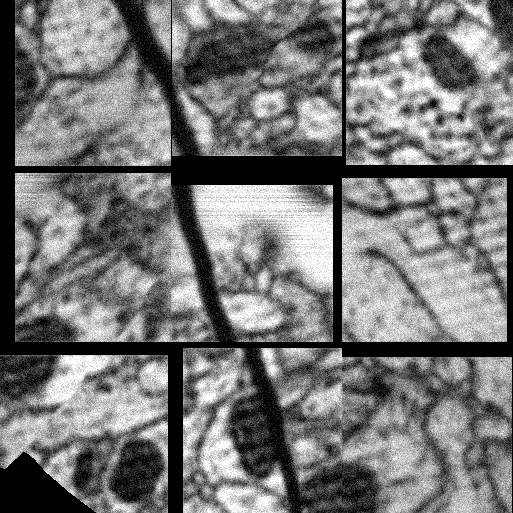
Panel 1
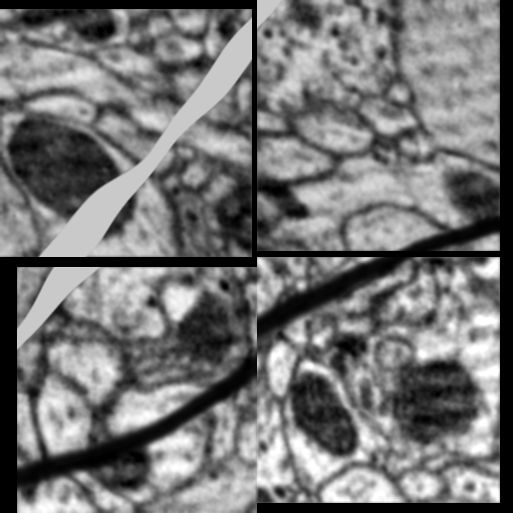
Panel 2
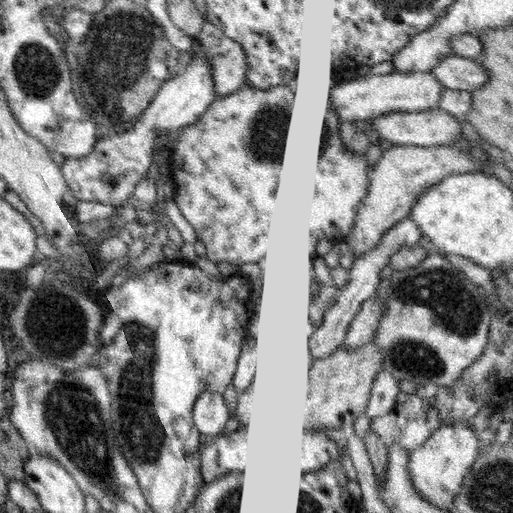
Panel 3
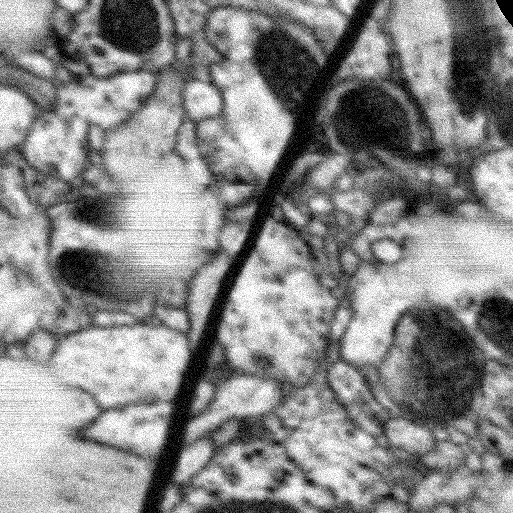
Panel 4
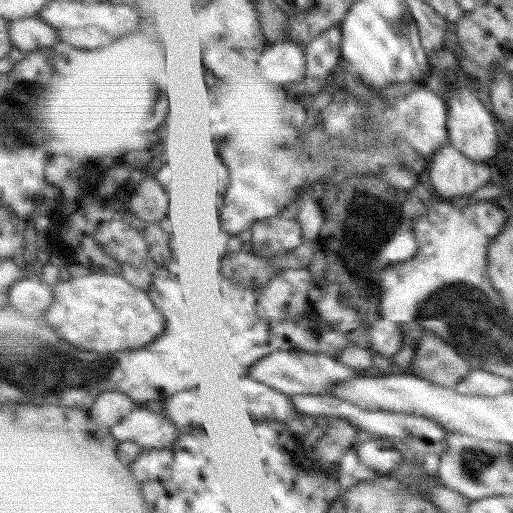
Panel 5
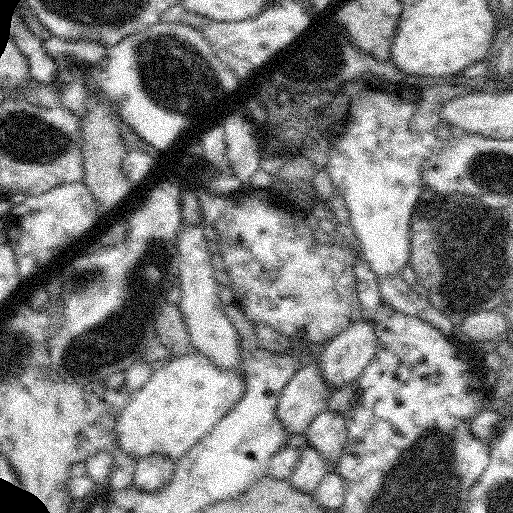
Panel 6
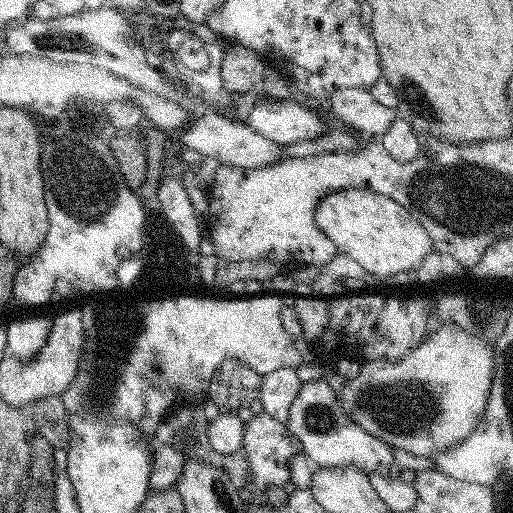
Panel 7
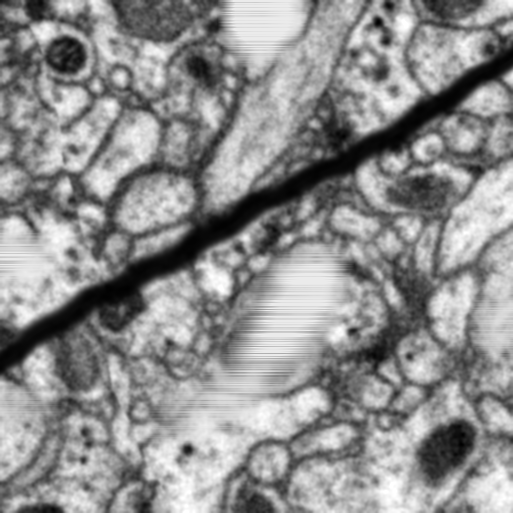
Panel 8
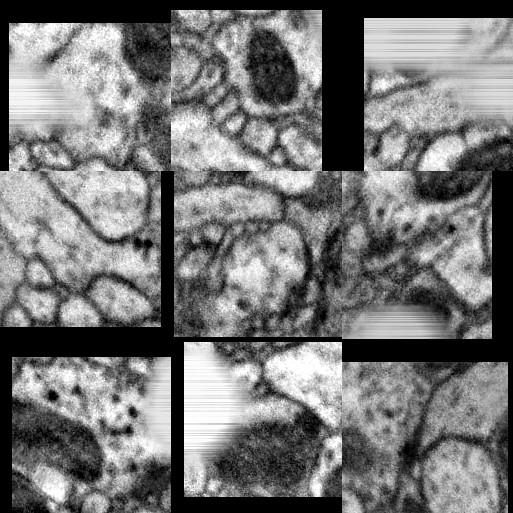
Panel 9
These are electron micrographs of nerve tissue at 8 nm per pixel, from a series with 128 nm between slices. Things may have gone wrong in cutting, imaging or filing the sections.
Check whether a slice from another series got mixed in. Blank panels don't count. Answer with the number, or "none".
8

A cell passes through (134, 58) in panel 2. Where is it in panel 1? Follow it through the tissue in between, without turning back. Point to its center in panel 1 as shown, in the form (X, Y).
(220, 7)

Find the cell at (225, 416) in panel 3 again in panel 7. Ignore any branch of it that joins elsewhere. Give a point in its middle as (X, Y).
(226, 432)

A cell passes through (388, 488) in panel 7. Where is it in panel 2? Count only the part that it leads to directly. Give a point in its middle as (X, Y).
(417, 486)

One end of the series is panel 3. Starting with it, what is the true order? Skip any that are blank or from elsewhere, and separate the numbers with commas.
3, 4, 6, 9, 1, 2, 5, 7

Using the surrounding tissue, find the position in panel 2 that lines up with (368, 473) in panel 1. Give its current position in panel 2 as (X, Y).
(462, 352)

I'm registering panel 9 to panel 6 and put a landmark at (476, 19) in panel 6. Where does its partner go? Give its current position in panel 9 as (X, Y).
(473, 509)

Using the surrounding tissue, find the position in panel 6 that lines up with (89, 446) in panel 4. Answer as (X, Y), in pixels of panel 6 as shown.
(191, 510)

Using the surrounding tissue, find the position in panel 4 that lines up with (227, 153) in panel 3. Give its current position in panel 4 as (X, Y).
(294, 324)

